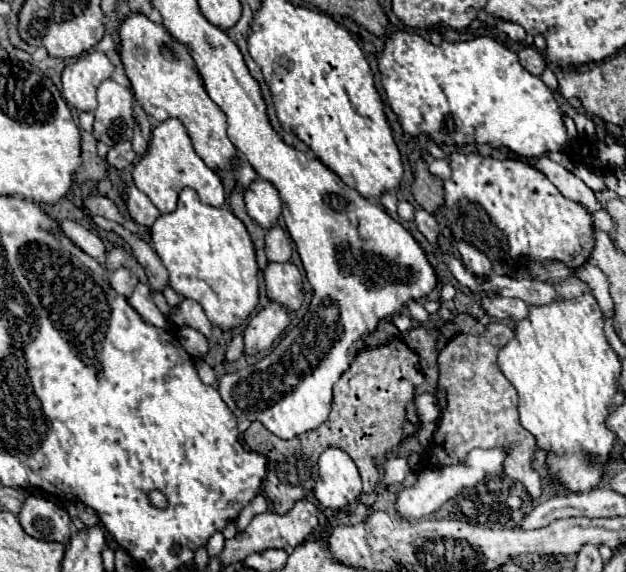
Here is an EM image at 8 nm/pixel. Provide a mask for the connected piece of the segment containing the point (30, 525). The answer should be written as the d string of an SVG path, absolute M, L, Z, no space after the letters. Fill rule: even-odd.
M30 496L24 502L18 518L24 532L30 534L32 538L46 542L62 542L62 544L68 544L70 540L68 512L40 496Z

